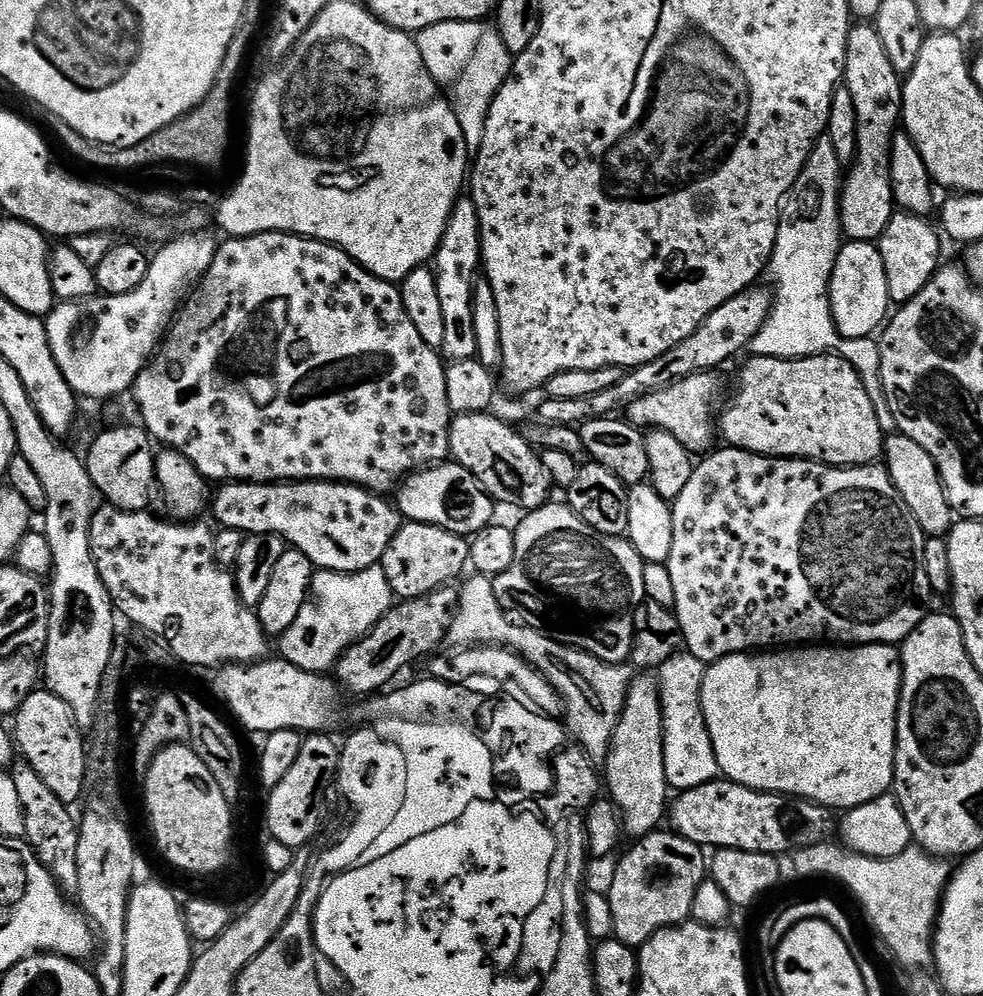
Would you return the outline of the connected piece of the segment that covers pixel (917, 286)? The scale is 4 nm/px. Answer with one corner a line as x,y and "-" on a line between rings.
900,210
892,215
886,230
880,235
878,247
882,254
882,266
886,266
888,298
893,305
899,306
910,302
931,282
932,275
941,267
942,236
928,223
923,216
914,216
911,212

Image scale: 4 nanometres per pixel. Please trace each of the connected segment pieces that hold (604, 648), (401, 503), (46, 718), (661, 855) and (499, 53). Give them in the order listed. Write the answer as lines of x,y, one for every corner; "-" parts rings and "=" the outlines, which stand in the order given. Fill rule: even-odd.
549,502
541,508
533,508
527,513
528,516
520,525
515,525
513,538
514,554
512,565
504,573
498,573
492,580
492,593
498,602
498,606
508,613
511,619
530,626
538,630
544,636
549,636
557,644
568,644
571,648
577,648
583,652
588,652
594,658
598,658
603,664
622,664
632,655
632,635
634,634
634,614
636,607
644,603
644,583
642,582
642,570
645,562
636,553
634,546
629,544
627,539
618,536
604,536
601,532
595,532
593,528
573,508
568,507
567,503
=
455,462
434,464
404,477
396,494
396,504
400,507
405,521
438,526
442,530
450,530
465,538
475,536
477,532
491,525
494,520
492,497
477,482
474,474
470,474
470,470
466,470
461,464
=
37,690
31,692
22,702
22,706
14,713
14,743
19,755
28,761
28,765
46,782
46,786
62,802
69,806
75,805
75,800
86,792
84,779
88,754
86,751
86,736
74,717
72,708
62,702
52,692
=
671,830
651,832
648,836
639,837
633,844
636,845
621,858
620,865
612,876
612,885
606,888
606,895
613,916
615,939
628,948
638,950
658,930
673,928
675,924
683,924
691,917
694,894
706,878
706,852
700,845
677,836
=
484,20
442,22
415,33
414,39
426,70
448,97
469,149
479,148
490,106
512,71
513,53
506,50
495,27

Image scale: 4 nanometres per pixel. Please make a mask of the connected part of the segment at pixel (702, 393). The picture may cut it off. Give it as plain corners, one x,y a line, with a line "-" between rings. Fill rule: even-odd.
715,371
695,372
693,376
674,381
668,388
646,393
642,398
627,405
628,423
641,430
661,428
674,434
674,438
678,438
678,442
688,449
689,453
707,453
713,447
711,446
712,432
714,436
712,403
720,396
720,380
716,376
719,375

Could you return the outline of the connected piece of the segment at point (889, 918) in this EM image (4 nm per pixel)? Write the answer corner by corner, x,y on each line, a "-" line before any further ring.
821,842
809,848
799,848
791,857
792,864
800,876
833,876
841,880
856,895
858,903
864,907
870,923
876,927
884,944
908,967
908,970
928,970
934,964
934,937
936,935
936,917
940,914
940,902
944,898
944,890
950,879
949,861
939,856
931,856
929,852
915,846
906,849
894,858
874,858
861,856
839,843

